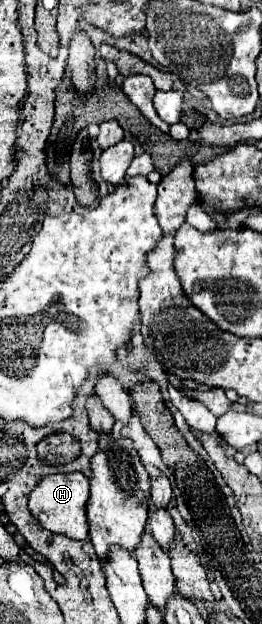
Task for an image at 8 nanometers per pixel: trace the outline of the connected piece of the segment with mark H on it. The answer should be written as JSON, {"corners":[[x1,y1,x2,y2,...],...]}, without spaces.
{"corners":[[65,472,45,476,29,494,29,510,39,524,55,534,65,534,73,540,87,540,89,524,85,514,85,502,89,498,89,478,83,472]]}

